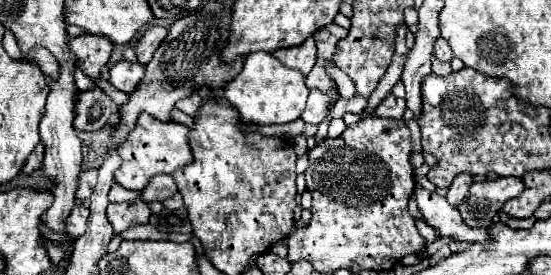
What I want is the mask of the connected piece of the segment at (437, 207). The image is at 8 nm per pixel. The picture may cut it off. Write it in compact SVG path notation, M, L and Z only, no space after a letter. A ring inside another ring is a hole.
M419 188L415 190L415 196L417 196L417 206L419 206L419 212L423 216L423 220L435 228L439 232L439 236L443 238L451 238L455 242L477 242L477 244L487 244L489 242L489 236L487 236L487 230L483 228L469 228L455 206L451 206L447 202L447 198L435 194L435 192L427 192L425 188Z

